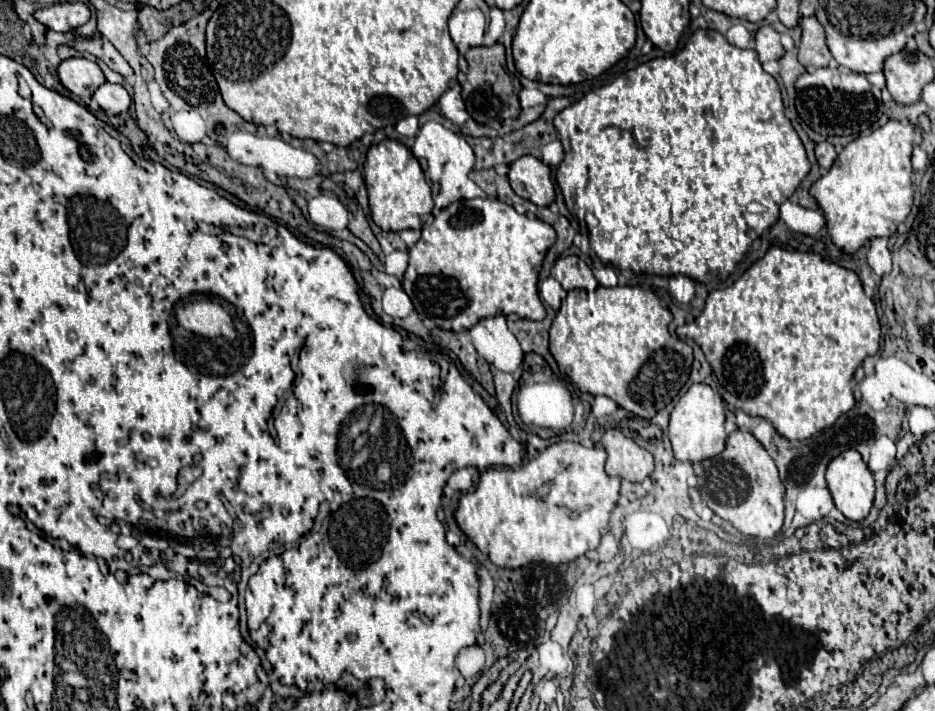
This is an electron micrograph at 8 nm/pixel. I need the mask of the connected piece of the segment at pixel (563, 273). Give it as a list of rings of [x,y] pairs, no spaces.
[[[565,256],[555,262],[551,268],[551,276],[565,288],[565,290],[584,289],[592,292],[599,286],[592,268],[577,256]]]

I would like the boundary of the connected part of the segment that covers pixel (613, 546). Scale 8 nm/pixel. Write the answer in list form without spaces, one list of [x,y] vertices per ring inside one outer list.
[[[605,532],[605,534],[603,534],[603,538],[601,538],[601,544],[599,544],[599,548],[597,548],[599,560],[609,562],[609,560],[617,554],[617,550],[619,550],[617,540],[613,538],[613,534],[611,534],[611,532]]]

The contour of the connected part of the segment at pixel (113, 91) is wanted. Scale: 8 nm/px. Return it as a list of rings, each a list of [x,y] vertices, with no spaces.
[[[105,82],[105,84],[101,84],[101,86],[93,92],[93,96],[91,96],[91,100],[89,100],[89,108],[95,110],[95,104],[97,104],[101,110],[105,110],[107,114],[119,114],[119,112],[123,112],[123,110],[129,108],[131,96],[129,96],[129,92],[127,92],[121,84]]]

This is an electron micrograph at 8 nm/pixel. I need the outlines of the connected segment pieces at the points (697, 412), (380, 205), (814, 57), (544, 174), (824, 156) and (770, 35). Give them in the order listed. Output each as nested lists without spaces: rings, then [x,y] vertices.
[[[693,384],[687,394],[675,404],[669,420],[669,440],[673,444],[673,454],[681,462],[703,462],[723,452],[727,432],[725,432],[725,406],[717,392],[707,384]]]
[[[387,138],[369,148],[363,168],[373,222],[385,232],[399,232],[407,228],[419,230],[427,216],[433,212],[434,200],[430,184],[413,152],[403,142]]]
[[[807,16],[801,18],[801,28],[803,28],[803,36],[801,36],[801,44],[799,44],[799,62],[809,68],[819,68],[819,66],[827,66],[831,60],[831,52],[825,44],[825,32],[821,28],[821,24],[817,22],[815,16]]]
[[[521,156],[509,164],[509,184],[521,198],[531,200],[537,206],[549,206],[555,200],[555,188],[551,182],[551,170],[535,156]]]
[[[819,142],[817,146],[815,146],[815,156],[817,156],[817,162],[819,162],[819,166],[821,168],[831,168],[831,164],[833,164],[833,160],[835,160],[835,148],[833,148],[833,144],[829,144],[829,142]]]
[[[761,26],[757,30],[757,34],[755,34],[755,50],[757,50],[761,62],[779,60],[785,54],[785,50],[781,46],[781,40],[779,40],[779,34],[771,26]]]

